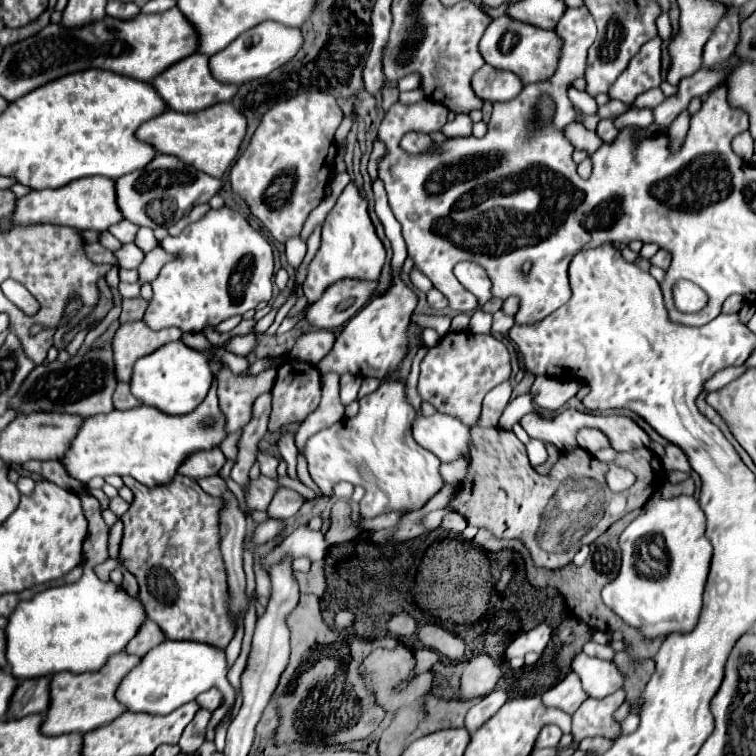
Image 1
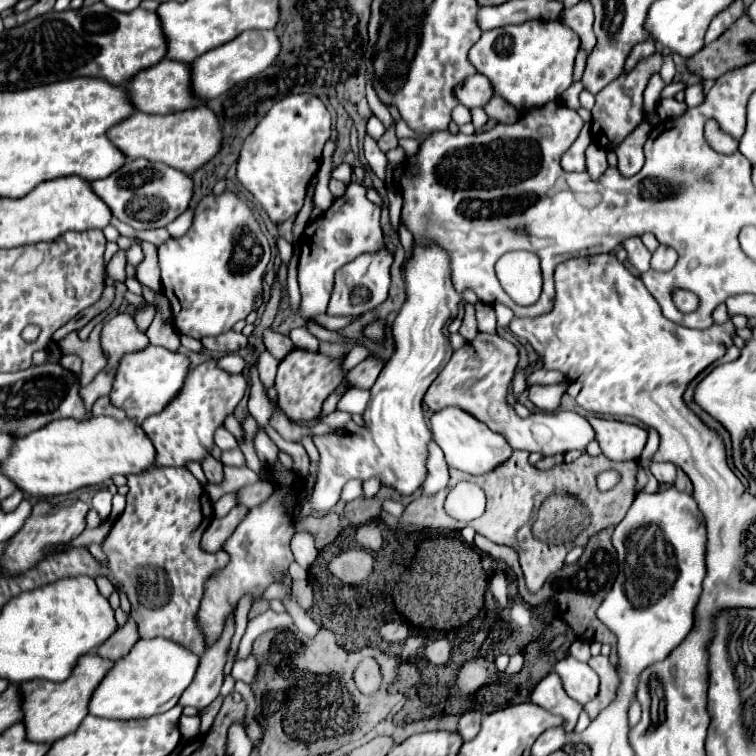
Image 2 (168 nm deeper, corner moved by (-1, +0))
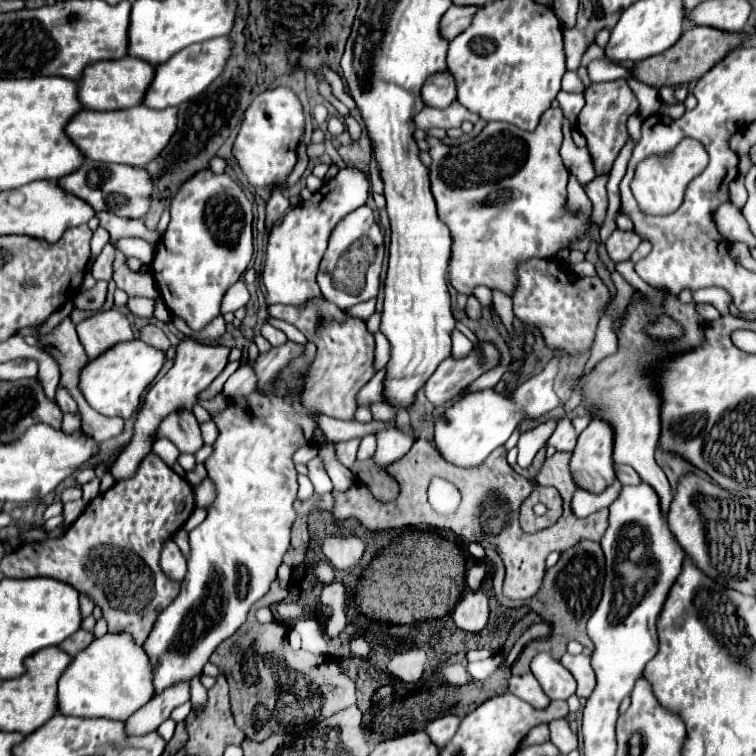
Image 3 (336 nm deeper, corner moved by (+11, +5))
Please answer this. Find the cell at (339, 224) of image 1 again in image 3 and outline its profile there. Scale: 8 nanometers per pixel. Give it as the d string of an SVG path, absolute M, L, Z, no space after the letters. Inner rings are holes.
M346 166L338 172L336 178L332 178L328 184L324 184L322 190L314 192L308 200L302 200L298 206L294 206L286 212L286 216L270 230L270 238L268 238L266 260L264 260L264 270L262 270L262 282L266 286L266 304L302 304L314 296L320 296L316 272L318 272L318 264L328 248L328 236L330 236L332 228L348 212L366 204L368 190L370 190L370 182L368 182L366 174L354 166Z

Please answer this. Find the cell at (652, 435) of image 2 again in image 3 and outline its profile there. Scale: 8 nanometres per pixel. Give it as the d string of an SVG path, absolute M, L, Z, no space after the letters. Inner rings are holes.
M550 360L542 374L528 378L516 386L506 386L506 392L496 392L496 388L486 388L464 396L464 400L456 402L442 420L434 426L434 442L440 454L456 464L456 466L476 466L486 460L486 456L502 446L516 428L522 426L524 420L538 420L546 412L558 407L558 398L554 394L554 378L558 374L556 360Z

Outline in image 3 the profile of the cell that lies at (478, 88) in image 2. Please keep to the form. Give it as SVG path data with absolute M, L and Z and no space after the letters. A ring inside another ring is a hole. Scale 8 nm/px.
M436 72L432 74L422 88L422 102L430 108L446 108L456 100L456 82L452 80L452 74Z

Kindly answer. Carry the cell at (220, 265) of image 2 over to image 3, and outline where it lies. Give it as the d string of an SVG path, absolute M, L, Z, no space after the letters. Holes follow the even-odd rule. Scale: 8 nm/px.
M210 168L196 172L174 196L170 204L172 220L166 234L156 246L156 256L152 262L152 272L156 276L158 292L166 302L168 310L184 318L190 328L204 328L214 316L220 314L220 302L224 292L240 280L250 258L252 258L252 204L242 192L242 188L224 172L214 174Z

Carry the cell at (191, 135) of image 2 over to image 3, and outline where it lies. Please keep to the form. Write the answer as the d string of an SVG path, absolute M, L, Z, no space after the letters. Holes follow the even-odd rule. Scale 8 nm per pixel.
M138 104L132 108L106 112L80 110L70 118L64 132L88 160L140 168L148 164L148 160L154 160L164 150L164 144L168 144L168 140L172 138L172 132L176 132L176 108L152 110Z

